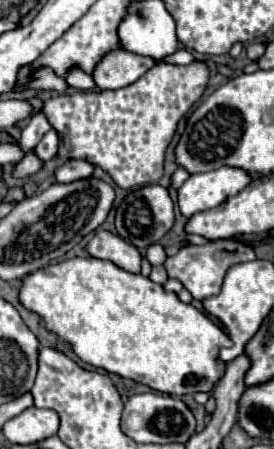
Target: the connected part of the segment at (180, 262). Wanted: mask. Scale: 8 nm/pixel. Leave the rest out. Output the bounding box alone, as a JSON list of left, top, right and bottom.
[165,239,255,301]

